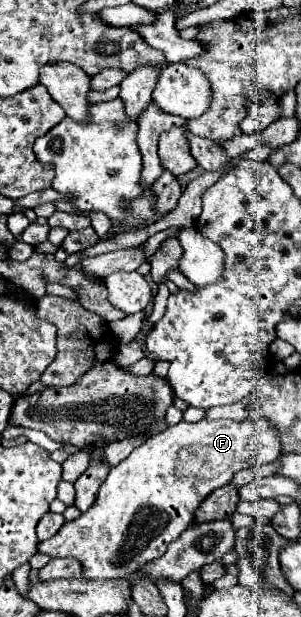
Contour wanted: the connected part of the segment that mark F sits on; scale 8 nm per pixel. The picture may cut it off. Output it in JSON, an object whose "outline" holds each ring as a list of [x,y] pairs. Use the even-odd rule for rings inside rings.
{"outline":[[[259,416],[259,418],[255,418],[255,420],[247,420],[247,422],[237,422],[237,420],[207,420],[207,418],[203,418],[203,420],[199,420],[199,422],[185,422],[185,420],[181,420],[179,424],[167,428],[167,430],[163,430],[161,434],[157,434],[157,436],[149,438],[147,442],[143,442],[143,444],[141,444],[139,448],[135,448],[121,464],[113,466],[111,472],[109,472],[109,476],[107,476],[107,480],[105,480],[103,486],[99,488],[99,496],[97,496],[95,504],[93,504],[87,512],[83,512],[77,520],[65,522],[63,528],[61,528],[53,538],[41,542],[41,544],[39,544],[39,552],[47,554],[47,556],[51,556],[51,558],[67,558],[67,556],[77,558],[77,560],[83,564],[83,578],[89,578],[89,580],[95,580],[95,578],[127,578],[127,576],[131,576],[133,572],[137,572],[145,562],[151,562],[151,560],[163,556],[165,548],[167,548],[173,540],[177,540],[179,532],[183,532],[183,530],[193,522],[195,510],[199,508],[199,504],[201,504],[213,490],[217,490],[217,488],[221,488],[221,486],[227,486],[227,484],[231,482],[231,478],[233,478],[239,470],[245,470],[245,468],[249,468],[251,464],[269,464],[269,462],[273,462],[281,452],[283,452],[283,448],[281,448],[281,444],[279,444],[277,430],[275,430],[275,426],[273,426],[267,418],[263,418],[263,416]]]}

